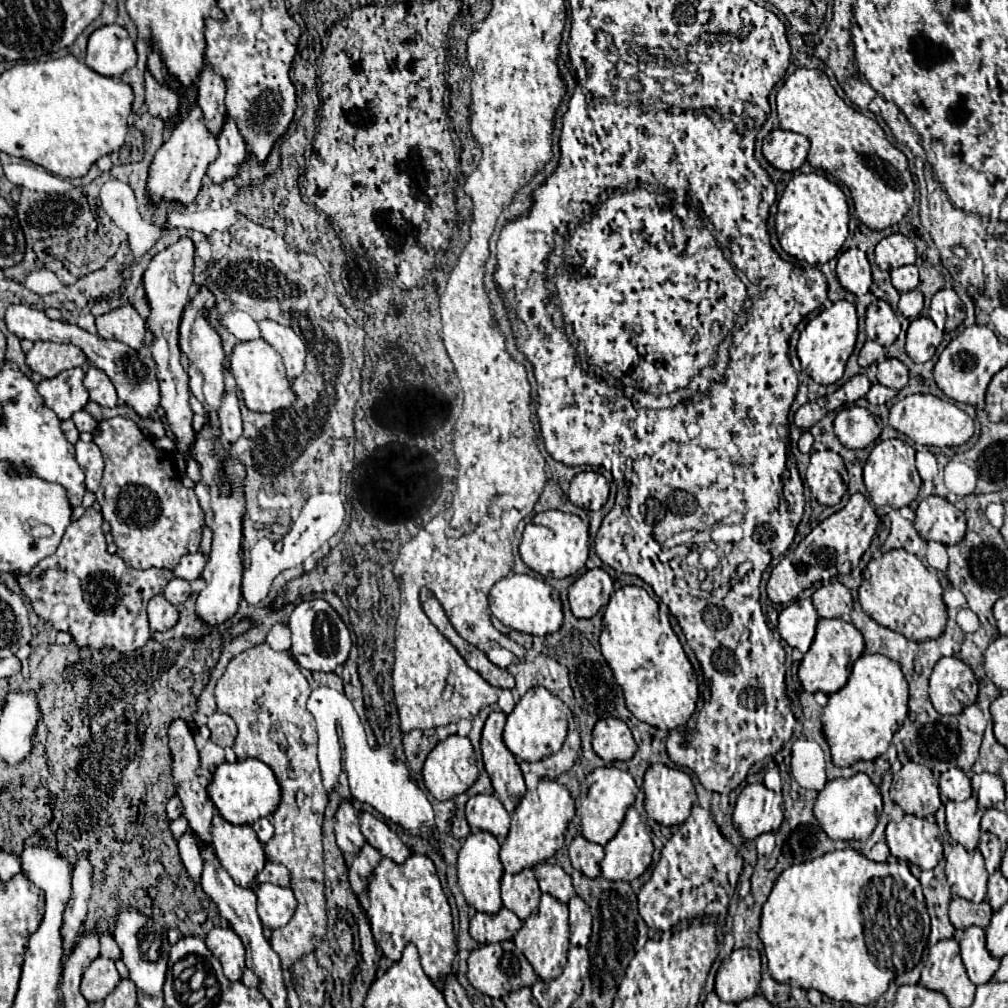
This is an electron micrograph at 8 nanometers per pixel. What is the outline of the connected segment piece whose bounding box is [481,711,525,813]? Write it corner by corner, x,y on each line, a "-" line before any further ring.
491,713
483,727
481,737
481,751
483,763
493,783
493,789
503,803
503,807
513,813
519,805
521,797
525,795
525,781
521,769
513,757
513,753
503,743
503,727
505,727
505,713

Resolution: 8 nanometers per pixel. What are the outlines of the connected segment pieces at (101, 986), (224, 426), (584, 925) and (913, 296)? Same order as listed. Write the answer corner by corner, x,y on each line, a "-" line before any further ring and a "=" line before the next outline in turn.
97,957
81,979
81,993
87,1001
103,1001
119,983
119,973
115,969
115,961
=
225,393
217,413
219,413
219,425
221,425
223,441
233,443
235,439
239,439
239,435
243,433
243,427
241,427
239,401
237,401
237,397
233,393
=
571,897
568,903
570,944
585,947
591,937
591,913
581,897
=
919,289
915,291
907,291
907,293
901,293
901,299
899,299
899,313
907,319
915,319
919,317
923,309
923,295

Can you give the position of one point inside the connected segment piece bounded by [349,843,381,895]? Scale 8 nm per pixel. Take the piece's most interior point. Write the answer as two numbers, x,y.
361,867

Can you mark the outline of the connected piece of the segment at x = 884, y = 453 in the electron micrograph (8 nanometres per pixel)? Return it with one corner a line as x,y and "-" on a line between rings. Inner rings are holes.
889,439
889,441
877,443
863,467
863,479
869,491
869,497
877,507
889,505
893,509
901,509
909,505
911,501
915,501
921,487
921,477
915,467
915,449
901,439

